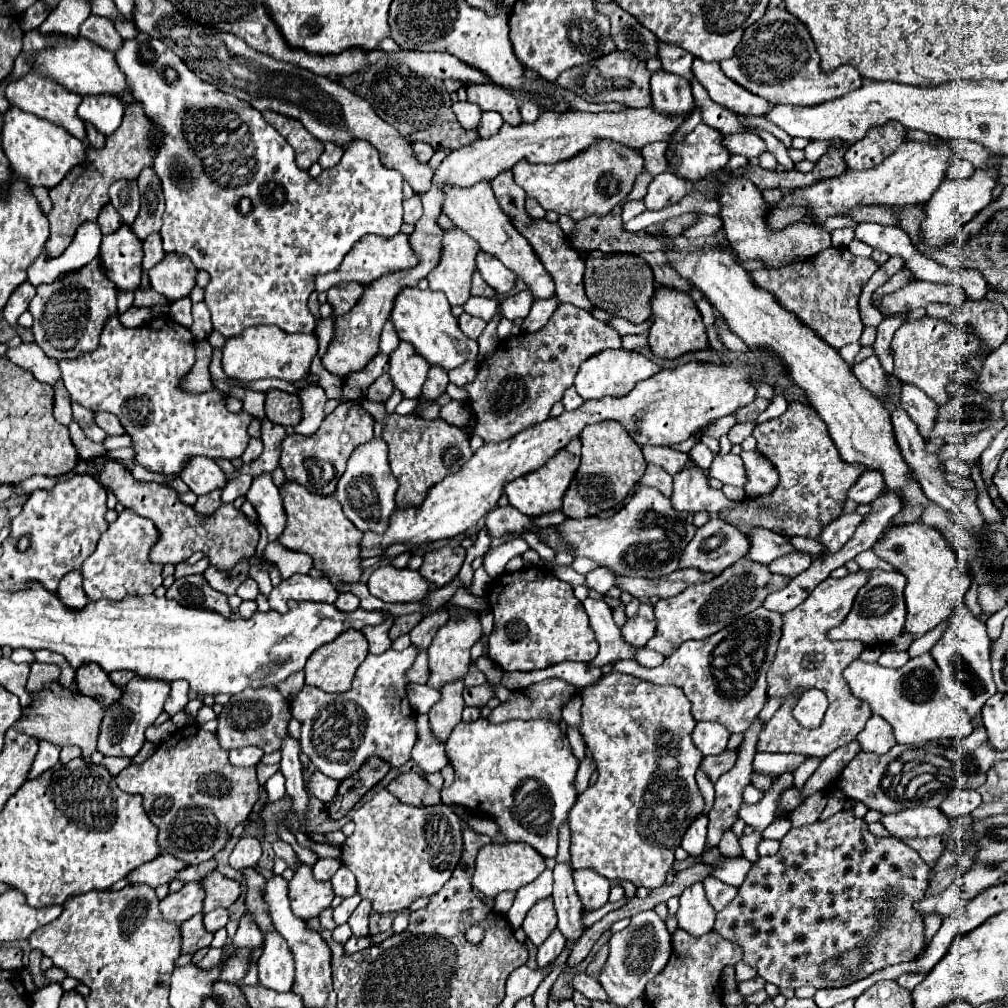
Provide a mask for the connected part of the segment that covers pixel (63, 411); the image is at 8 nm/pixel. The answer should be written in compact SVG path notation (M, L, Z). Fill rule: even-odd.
M58 381L54 387L54 417L66 427L72 423L72 409L70 409L70 401L68 401L68 391L62 381Z

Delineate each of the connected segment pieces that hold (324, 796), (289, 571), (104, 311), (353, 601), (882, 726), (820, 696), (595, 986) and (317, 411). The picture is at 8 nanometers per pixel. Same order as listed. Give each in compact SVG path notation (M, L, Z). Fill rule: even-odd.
M320 771L312 773L310 783L308 783L310 791L312 791L324 805L334 799L334 795L336 795L336 791L338 791L338 785L340 785L340 783L338 783L336 779L330 779L330 777L322 775Z
M278 541L268 543L266 559L278 567L278 571L282 573L284 579L288 579L296 573L308 573L312 569L312 557L308 557L304 553L290 551L290 549L282 547Z
M96 257L86 267L72 275L60 277L52 285L40 285L28 311L34 315L34 341L52 359L76 359L82 353L98 347L98 337L110 315L116 313L116 287L104 275L100 259Z
M340 593L334 607L340 609L340 611L354 611L354 609L360 607L360 599L356 595L352 595L352 593Z
M872 715L868 719L864 731L856 739L862 745L862 751L872 751L872 753L878 753L878 755L890 751L890 747L896 745L894 733L890 731L890 723L886 723L878 715Z
M810 689L800 697L798 705L794 707L794 717L800 725L810 729L810 727L818 727L822 723L826 709L828 709L826 695L818 689Z
M580 973L580 975L574 975L572 977L572 983L574 987L586 995L590 1001L610 1001L610 997L606 995L606 991L602 989L602 985L598 981L594 981L592 977L588 977L586 973Z
M308 385L300 391L302 401L302 421L292 429L292 433L298 435L314 435L320 427L320 423L326 419L324 405L326 405L326 393L322 387Z

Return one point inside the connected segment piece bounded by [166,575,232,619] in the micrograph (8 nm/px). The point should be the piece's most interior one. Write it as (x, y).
(193, 591)

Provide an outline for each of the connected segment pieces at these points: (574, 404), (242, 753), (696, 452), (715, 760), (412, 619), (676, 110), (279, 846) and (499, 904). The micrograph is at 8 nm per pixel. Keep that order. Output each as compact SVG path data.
M570 387L570 389L564 393L564 397L562 397L562 405L564 405L566 411L574 411L574 409L578 409L582 403L584 403L584 401L582 401L582 397L576 393L574 387Z
M240 747L240 749L232 749L230 751L230 763L238 765L238 767L256 767L262 759L264 751L260 747Z
M702 442L697 443L689 452L690 457L703 470L708 470L715 455Z
M724 751L724 753L720 753L720 755L704 757L700 767L706 771L706 775L710 777L710 781L716 783L722 773L726 773L726 771L730 771L730 769L734 767L736 759L738 759L738 753L736 753L736 751Z
M410 613L410 615L400 615L400 617L396 617L396 621L394 621L394 625L392 625L392 629L390 629L390 639L394 641L394 639L398 639L400 635L404 635L404 633L410 633L420 621L422 621L422 613Z
M656 71L650 79L652 87L652 107L666 115L684 115L694 109L694 99L690 83L680 75L670 75L668 71Z
M274 841L272 843L272 849L274 849L274 853L278 855L278 857L282 857L286 863L288 863L288 867L291 869L296 869L298 867L298 857L296 857L296 853L294 853L294 849L288 845L288 843L284 843L284 841Z
M506 891L506 893L500 893L500 895L496 897L494 909L504 915L504 913L508 913L508 909L512 907L512 903L514 903L514 893L512 893L512 891Z

